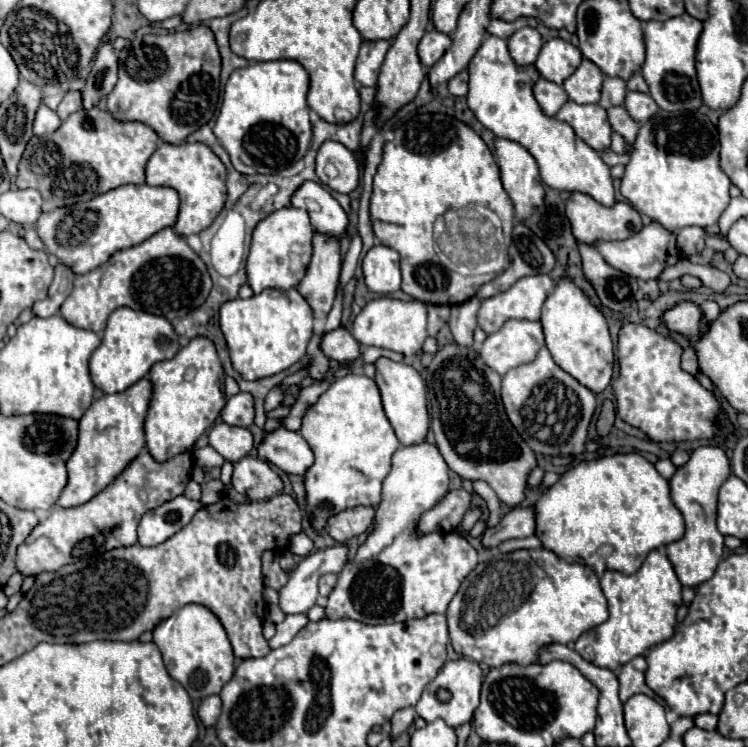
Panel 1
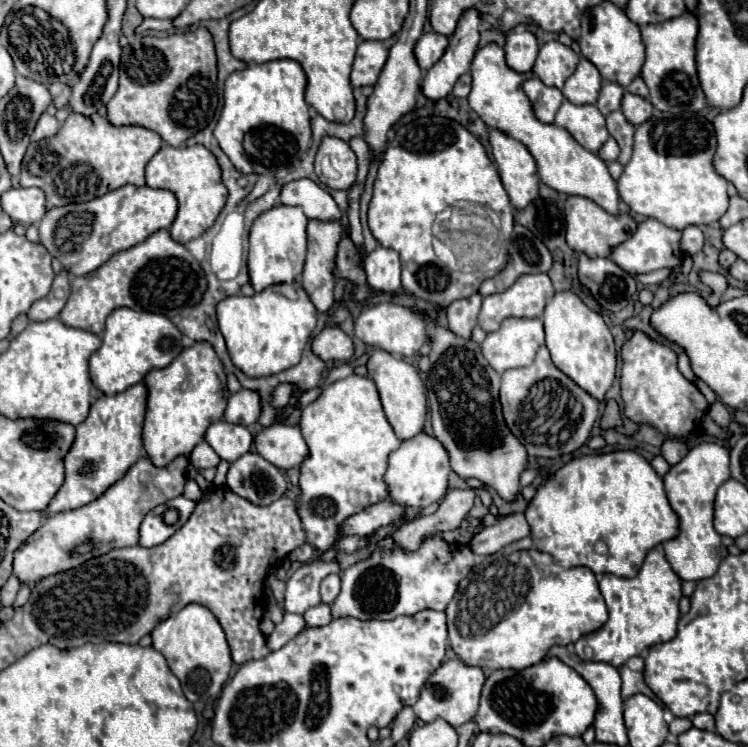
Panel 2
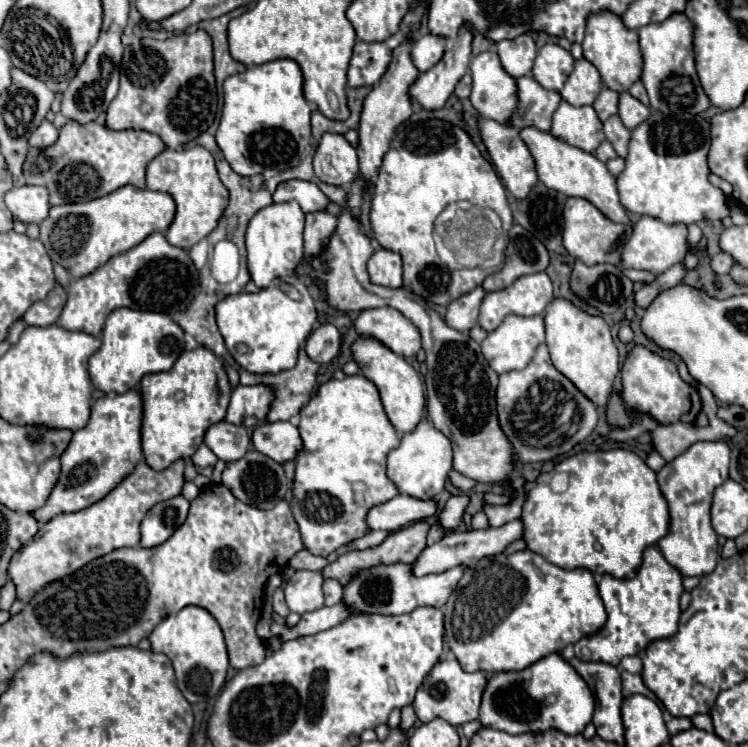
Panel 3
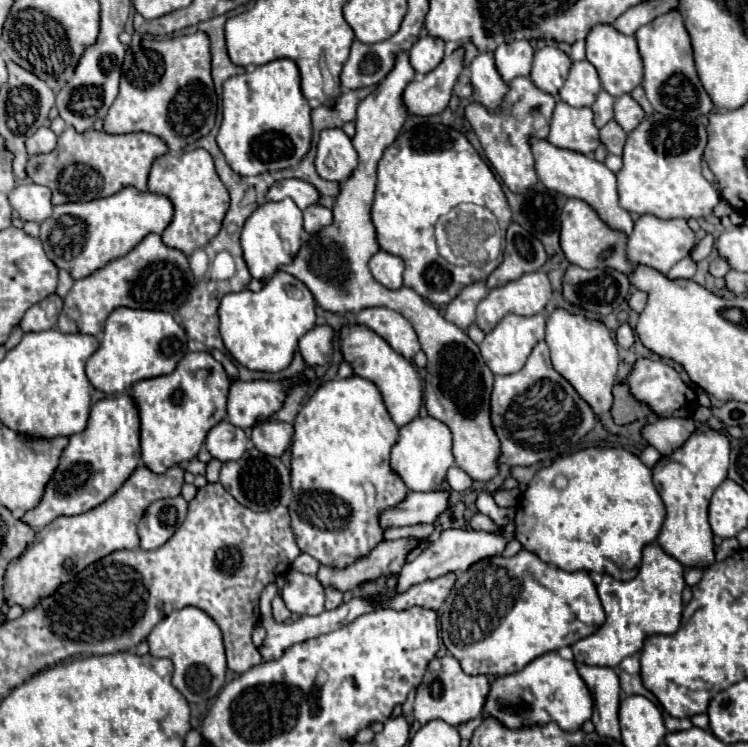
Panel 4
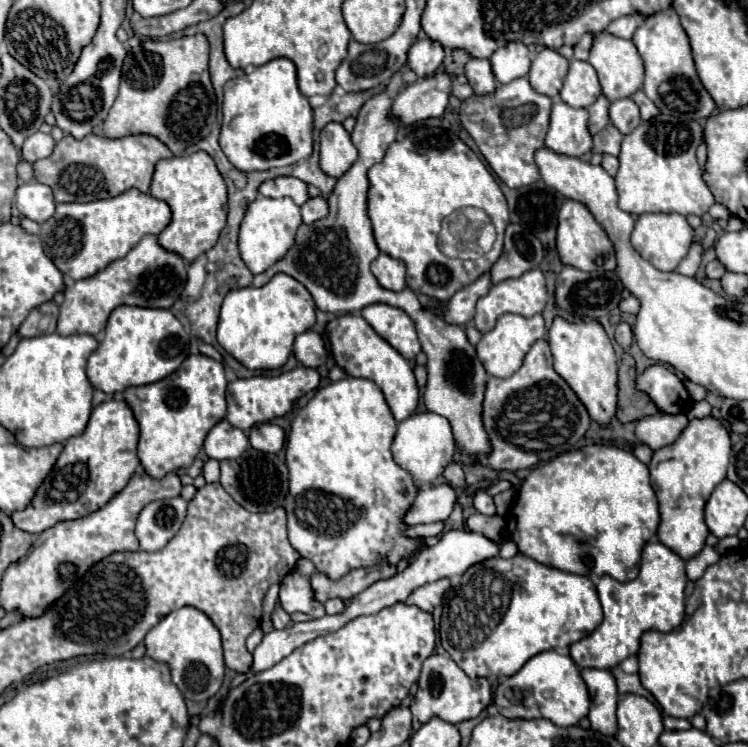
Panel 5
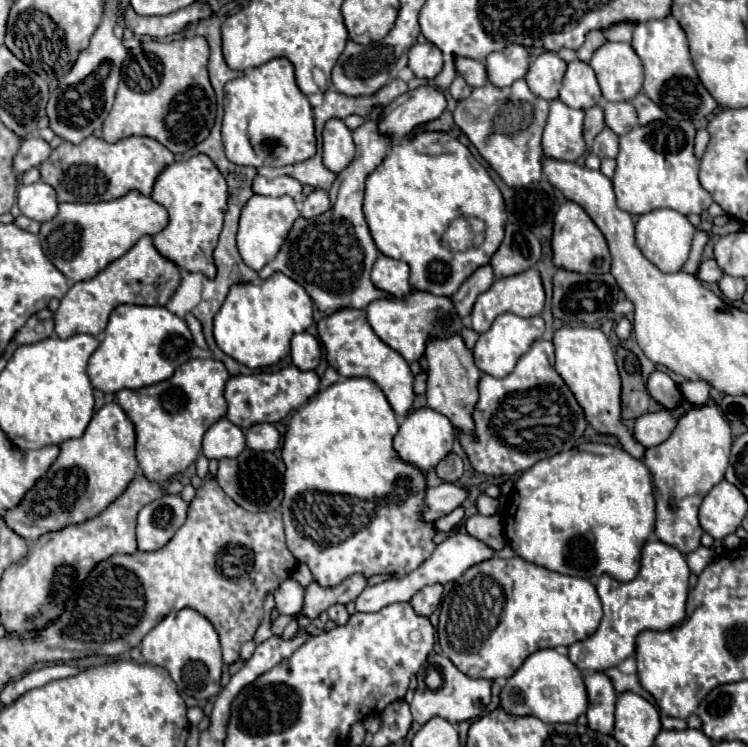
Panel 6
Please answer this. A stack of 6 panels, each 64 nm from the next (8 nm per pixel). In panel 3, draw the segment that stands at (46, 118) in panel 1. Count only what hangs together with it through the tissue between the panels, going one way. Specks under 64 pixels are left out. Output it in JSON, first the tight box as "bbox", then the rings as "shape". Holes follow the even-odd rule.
{"bbox":[30,120,58,148],"shape":[[[44,120],[30,136],[30,146],[34,148],[46,148],[48,144],[54,144],[56,142],[56,136],[58,136],[58,130],[56,126],[50,122],[50,120]]]}

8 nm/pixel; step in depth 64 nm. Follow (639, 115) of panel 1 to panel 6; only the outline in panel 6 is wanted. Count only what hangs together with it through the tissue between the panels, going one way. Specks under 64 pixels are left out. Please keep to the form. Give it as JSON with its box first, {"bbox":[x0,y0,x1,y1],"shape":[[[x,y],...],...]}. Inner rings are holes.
{"bbox":[604,102,638,136],"shape":[[[604,102],[604,116],[606,126],[620,136],[628,134],[632,128],[638,126],[636,108],[630,102]]]}

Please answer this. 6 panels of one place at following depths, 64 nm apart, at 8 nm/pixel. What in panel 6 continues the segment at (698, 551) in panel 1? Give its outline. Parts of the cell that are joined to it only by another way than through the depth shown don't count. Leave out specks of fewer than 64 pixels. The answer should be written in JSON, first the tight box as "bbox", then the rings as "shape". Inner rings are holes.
{"bbox":[644,402,732,554],"shape":[[[684,402],[672,412],[680,414],[680,422],[674,434],[664,444],[648,448],[644,464],[648,466],[654,484],[656,536],[664,544],[674,546],[682,554],[688,554],[700,546],[704,530],[698,522],[698,508],[704,496],[720,480],[724,480],[730,458],[732,434],[728,422],[712,404],[706,404],[702,408],[690,408],[690,404]]]}

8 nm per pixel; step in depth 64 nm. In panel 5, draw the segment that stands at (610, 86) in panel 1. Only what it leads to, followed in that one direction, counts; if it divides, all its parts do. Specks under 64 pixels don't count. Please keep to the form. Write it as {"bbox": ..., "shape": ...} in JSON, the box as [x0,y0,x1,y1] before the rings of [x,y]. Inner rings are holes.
{"bbox":[590,96,610,134],"shape":[[[600,96],[590,108],[590,132],[596,134],[600,132],[600,128],[604,128],[608,122],[610,122],[610,116],[608,116],[608,108],[610,108],[610,100],[606,96]]]}

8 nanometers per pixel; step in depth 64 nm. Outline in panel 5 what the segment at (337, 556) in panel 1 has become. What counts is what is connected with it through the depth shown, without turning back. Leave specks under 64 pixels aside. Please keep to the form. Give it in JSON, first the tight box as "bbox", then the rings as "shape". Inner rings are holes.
{"bbox":[280,570,324,618],"shape":[[[292,570],[288,576],[284,576],[282,586],[280,586],[280,604],[282,608],[292,614],[292,612],[304,612],[312,618],[324,616],[324,606],[316,600],[310,578],[298,574]]]}

